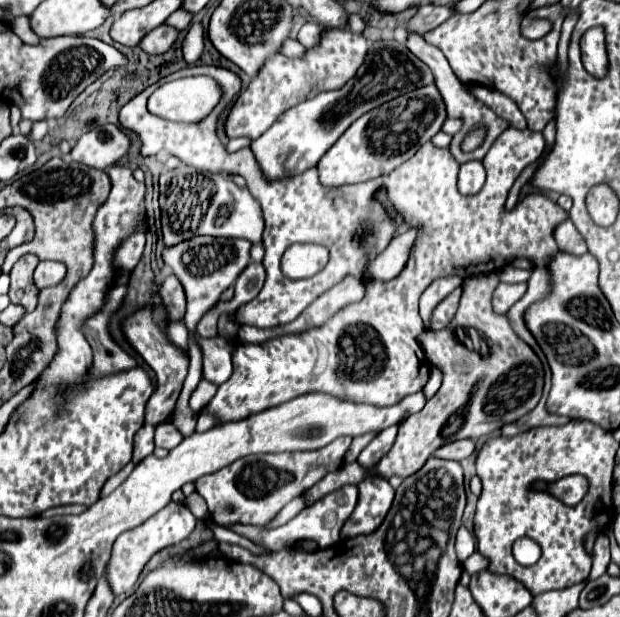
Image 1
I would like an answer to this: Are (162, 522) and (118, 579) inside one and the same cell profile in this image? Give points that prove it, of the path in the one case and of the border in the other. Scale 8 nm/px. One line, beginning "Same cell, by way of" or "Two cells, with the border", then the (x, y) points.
Same cell, by way of (153, 532), (142, 553)

